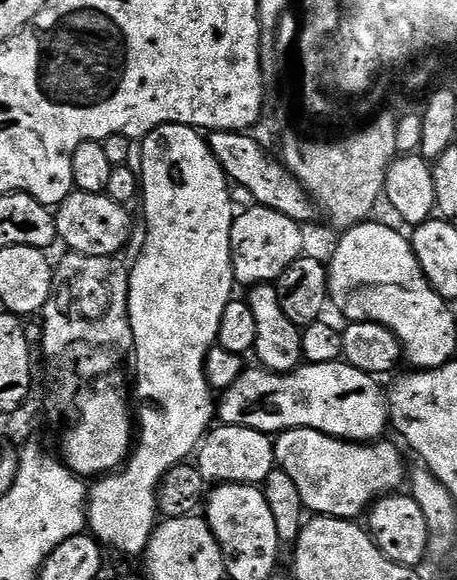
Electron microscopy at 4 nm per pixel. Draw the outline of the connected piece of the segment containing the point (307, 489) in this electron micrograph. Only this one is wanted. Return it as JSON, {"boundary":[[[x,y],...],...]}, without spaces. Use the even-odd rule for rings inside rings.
{"boundary":[[[294,428],[288,432],[280,432],[274,437],[275,441],[275,462],[280,469],[283,469],[285,474],[293,478],[294,485],[297,486],[297,491],[300,495],[301,502],[303,503],[304,509],[308,513],[316,516],[332,516],[338,520],[355,520],[356,518],[362,517],[364,513],[370,509],[371,505],[381,496],[390,496],[398,493],[399,488],[404,487],[405,481],[409,476],[409,468],[403,465],[403,456],[394,448],[391,444],[383,444],[384,442],[352,442],[349,440],[339,440],[336,436],[330,436],[329,434],[321,434],[317,430],[309,430],[308,428]]]}

